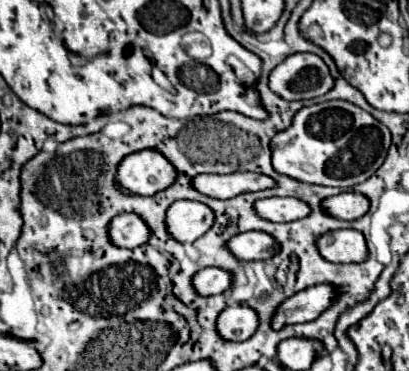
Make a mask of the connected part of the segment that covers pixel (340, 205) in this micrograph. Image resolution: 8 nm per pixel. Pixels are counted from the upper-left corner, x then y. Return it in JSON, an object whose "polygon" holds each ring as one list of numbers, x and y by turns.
{"polygon":[[345,191,321,201,321,209,335,219,359,219,369,211,369,201,365,195,355,191]]}

